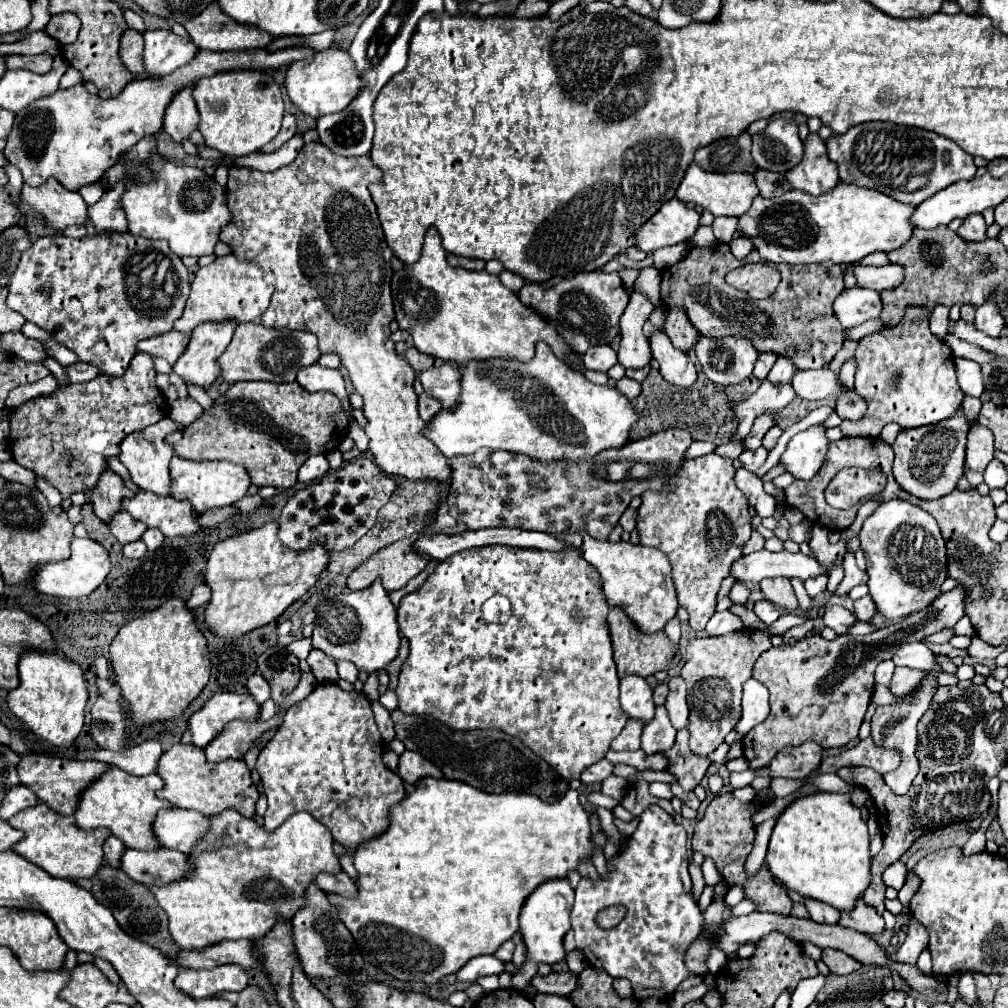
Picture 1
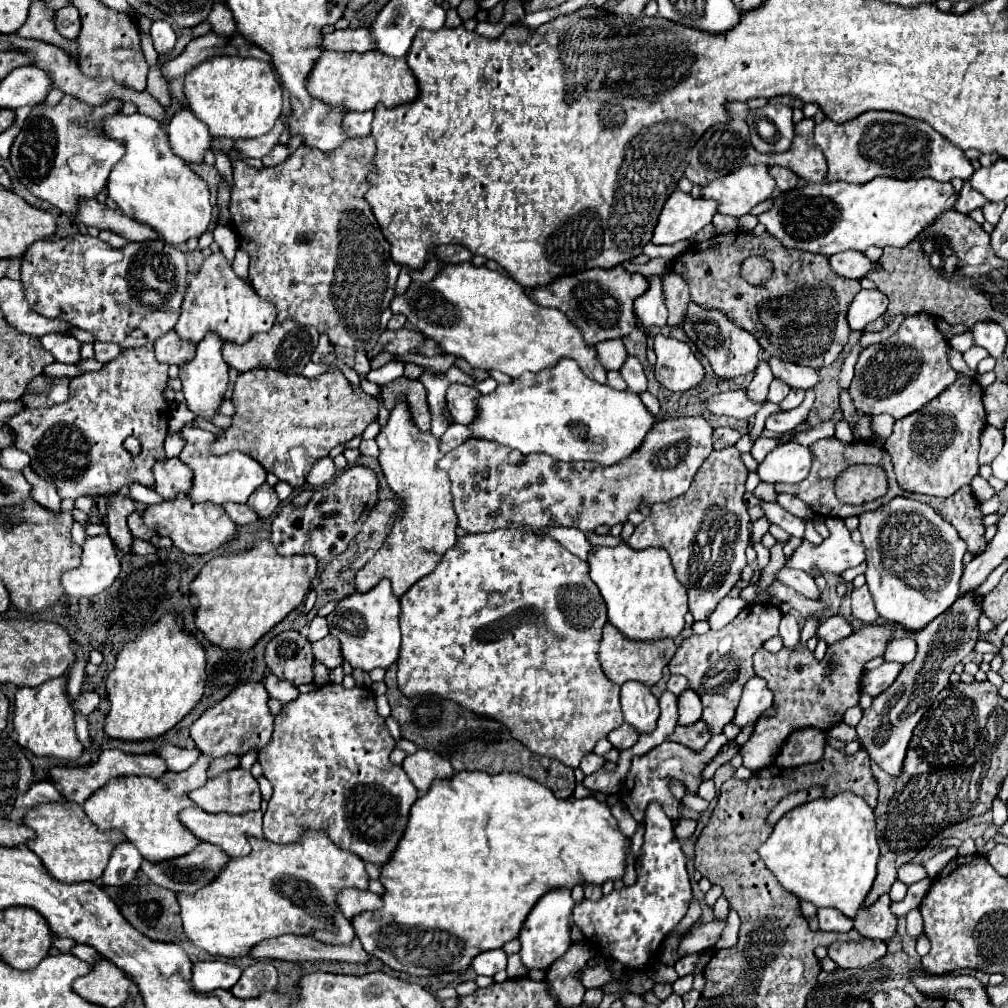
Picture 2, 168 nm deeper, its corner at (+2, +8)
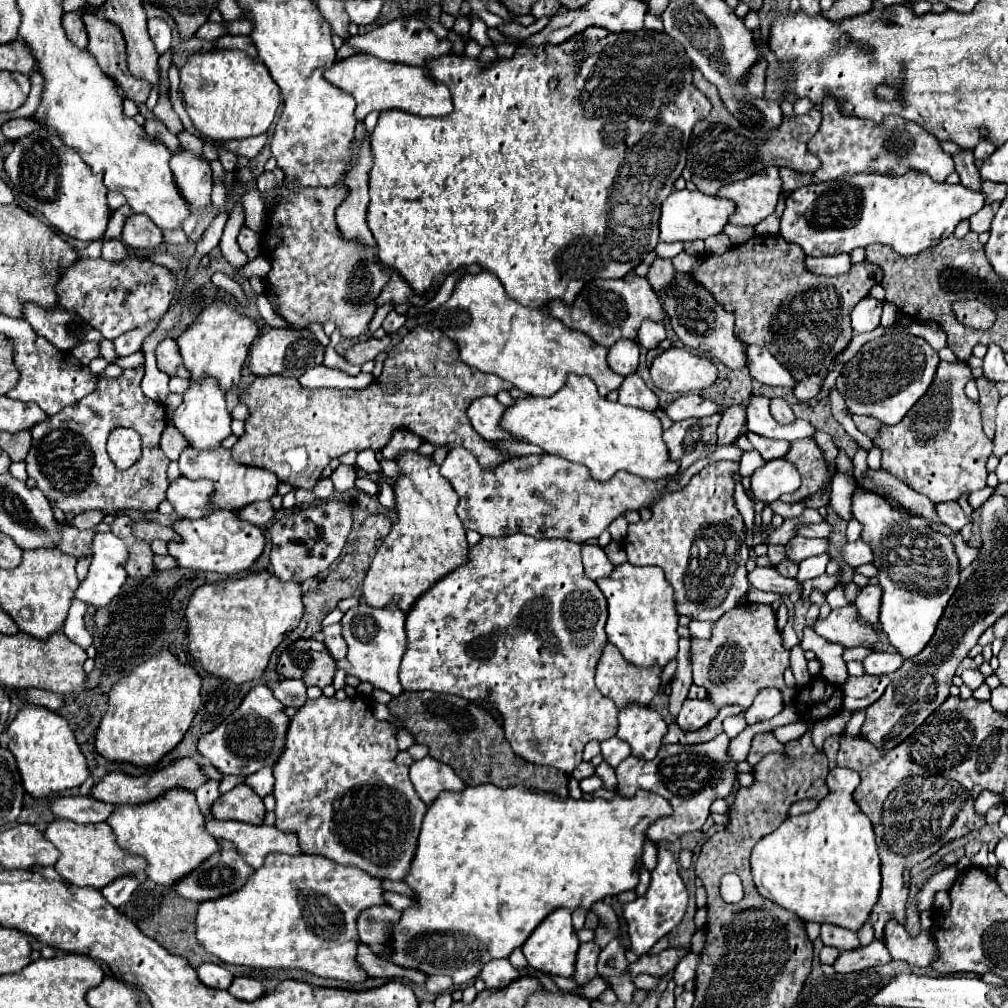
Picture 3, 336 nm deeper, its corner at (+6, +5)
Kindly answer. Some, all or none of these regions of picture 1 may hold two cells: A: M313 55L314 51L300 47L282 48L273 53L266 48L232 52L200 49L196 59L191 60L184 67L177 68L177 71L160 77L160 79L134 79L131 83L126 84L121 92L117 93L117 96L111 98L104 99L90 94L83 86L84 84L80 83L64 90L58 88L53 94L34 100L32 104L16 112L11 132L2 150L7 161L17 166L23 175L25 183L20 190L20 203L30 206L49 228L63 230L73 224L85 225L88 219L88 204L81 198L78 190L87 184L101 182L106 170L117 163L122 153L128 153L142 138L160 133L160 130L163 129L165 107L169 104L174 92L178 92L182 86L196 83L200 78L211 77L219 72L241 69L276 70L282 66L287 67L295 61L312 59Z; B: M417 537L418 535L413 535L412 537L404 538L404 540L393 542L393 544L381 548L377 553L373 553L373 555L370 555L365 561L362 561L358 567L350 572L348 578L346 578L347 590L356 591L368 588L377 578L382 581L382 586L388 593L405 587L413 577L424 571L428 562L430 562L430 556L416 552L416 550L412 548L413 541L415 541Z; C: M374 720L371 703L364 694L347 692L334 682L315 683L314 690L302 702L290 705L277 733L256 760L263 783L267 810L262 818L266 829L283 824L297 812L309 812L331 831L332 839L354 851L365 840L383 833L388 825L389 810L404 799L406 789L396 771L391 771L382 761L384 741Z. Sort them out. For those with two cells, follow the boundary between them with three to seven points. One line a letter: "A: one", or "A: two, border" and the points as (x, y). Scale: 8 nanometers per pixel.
A: two, border (25, 183), (37, 185), (49, 176), (52, 176), (69, 190), (77, 191)
B: one
C: one

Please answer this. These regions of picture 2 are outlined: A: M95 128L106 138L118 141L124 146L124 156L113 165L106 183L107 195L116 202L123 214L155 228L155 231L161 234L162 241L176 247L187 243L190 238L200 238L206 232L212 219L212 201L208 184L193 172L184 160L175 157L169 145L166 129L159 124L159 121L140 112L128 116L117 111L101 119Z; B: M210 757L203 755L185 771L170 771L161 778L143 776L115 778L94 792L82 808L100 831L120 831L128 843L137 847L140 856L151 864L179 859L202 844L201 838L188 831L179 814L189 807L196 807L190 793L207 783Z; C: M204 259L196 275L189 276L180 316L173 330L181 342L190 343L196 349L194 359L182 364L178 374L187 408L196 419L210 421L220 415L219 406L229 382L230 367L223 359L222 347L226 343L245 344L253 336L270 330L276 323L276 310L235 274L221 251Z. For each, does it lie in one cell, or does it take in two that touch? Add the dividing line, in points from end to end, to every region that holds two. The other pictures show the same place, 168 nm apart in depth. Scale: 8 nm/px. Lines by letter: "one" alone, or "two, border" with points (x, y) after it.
A: one
B: one
C: two, border (224, 344), (215, 334), (210, 333), (195, 348)

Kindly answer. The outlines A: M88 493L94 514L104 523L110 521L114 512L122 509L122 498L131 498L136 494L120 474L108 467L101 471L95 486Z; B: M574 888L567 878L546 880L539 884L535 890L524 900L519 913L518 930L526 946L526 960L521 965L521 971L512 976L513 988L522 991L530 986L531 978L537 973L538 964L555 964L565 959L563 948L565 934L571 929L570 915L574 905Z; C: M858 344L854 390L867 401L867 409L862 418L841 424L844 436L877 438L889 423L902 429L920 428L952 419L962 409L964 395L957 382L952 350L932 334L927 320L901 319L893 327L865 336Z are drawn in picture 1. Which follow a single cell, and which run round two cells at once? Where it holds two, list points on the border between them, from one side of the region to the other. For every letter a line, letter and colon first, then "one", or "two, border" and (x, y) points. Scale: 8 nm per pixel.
A: one
B: one
C: one

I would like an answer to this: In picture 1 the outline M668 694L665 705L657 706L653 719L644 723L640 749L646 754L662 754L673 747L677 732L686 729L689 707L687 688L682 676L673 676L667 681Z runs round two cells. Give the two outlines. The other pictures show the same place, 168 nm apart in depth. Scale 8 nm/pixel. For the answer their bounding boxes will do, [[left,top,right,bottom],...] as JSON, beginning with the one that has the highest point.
[[665,676,689,731],[640,706,677,754]]

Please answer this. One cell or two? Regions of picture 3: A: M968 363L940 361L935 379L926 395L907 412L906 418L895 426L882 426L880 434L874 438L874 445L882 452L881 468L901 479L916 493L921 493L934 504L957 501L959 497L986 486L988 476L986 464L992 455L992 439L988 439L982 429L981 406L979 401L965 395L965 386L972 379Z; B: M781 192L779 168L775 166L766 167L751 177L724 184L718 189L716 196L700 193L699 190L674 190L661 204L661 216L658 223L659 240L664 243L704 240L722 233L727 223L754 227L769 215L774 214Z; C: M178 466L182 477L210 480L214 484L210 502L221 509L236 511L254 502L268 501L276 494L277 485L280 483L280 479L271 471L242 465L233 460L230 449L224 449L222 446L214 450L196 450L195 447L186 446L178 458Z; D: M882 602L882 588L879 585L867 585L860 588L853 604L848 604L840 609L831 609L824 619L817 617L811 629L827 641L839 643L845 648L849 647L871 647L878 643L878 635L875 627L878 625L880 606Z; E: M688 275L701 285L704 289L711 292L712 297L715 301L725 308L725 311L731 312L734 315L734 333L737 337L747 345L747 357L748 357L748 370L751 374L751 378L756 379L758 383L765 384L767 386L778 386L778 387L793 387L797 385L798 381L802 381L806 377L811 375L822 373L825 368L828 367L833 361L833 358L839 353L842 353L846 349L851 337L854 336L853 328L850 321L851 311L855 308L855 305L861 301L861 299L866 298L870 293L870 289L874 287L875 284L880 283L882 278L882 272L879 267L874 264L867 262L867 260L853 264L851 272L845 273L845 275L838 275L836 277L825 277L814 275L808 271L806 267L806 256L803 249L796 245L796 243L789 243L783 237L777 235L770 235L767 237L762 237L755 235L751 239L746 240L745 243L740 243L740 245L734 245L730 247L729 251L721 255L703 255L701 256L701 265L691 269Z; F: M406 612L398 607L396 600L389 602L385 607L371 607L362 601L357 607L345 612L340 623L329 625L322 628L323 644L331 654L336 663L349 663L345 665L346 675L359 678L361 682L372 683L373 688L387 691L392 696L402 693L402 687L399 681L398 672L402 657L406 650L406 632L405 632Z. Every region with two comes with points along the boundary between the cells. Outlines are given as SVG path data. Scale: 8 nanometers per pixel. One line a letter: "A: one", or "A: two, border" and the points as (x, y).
A: one
B: two, border (715, 196), (728, 198), (734, 203), (734, 209), (727, 218), (728, 222)
C: one
D: two, border (852, 604), (859, 618), (874, 627)
E: two, border (747, 346), (749, 344), (763, 346), (797, 381)
F: two, border (340, 623), (341, 636), (347, 647), (345, 661)

